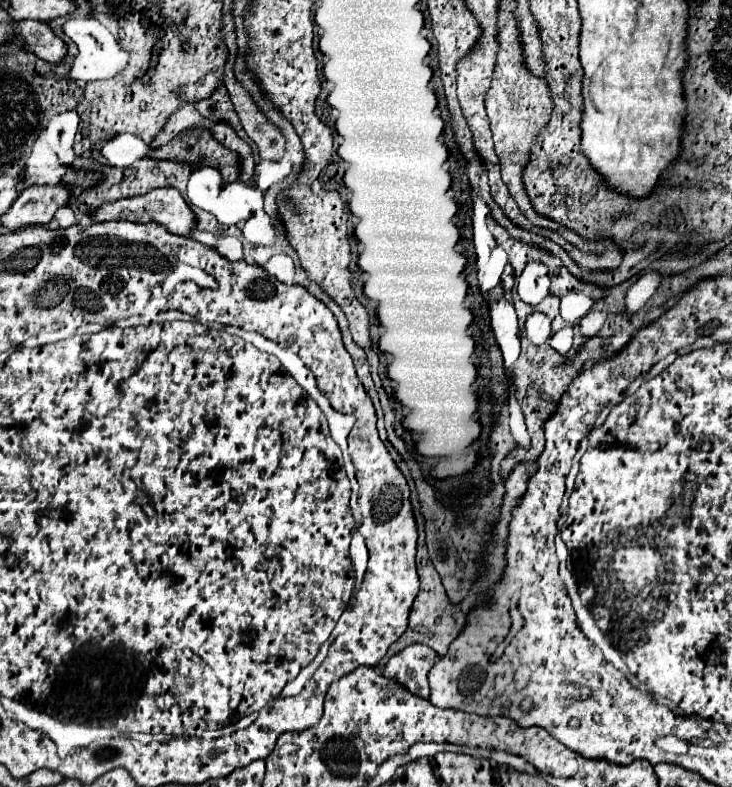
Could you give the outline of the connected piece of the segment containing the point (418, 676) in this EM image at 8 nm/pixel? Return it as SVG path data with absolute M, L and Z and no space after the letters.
M411 644L403 652L389 658L383 674L391 676L399 684L405 684L413 694L429 698L427 674L437 662L439 654L423 644Z

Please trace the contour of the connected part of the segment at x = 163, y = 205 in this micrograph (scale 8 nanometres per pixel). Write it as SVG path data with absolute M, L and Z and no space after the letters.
M155 188L155 190L151 190L151 192L143 194L143 196L135 196L135 198L127 198L127 200L117 200L117 202L111 202L111 204L103 204L95 212L95 220L97 222L125 220L125 222L141 222L141 224L157 222L157 224L163 224L173 234L181 234L181 236L189 236L197 228L197 218L193 214L193 210L183 200L181 192L175 190L175 188Z

